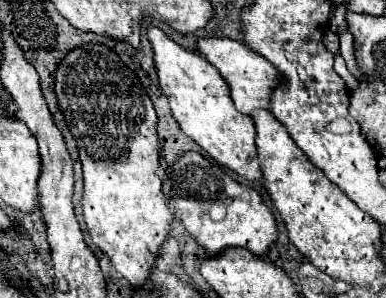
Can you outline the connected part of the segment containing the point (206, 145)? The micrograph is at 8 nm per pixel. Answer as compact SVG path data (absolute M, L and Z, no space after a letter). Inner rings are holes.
M155 25L149 27L149 41L153 45L161 89L169 99L173 117L179 123L181 131L191 137L203 151L207 151L209 157L215 159L219 165L231 169L247 181L261 183L263 173L259 169L255 149L255 123L251 117L241 115L235 109L229 95L229 85L221 79L219 71L199 53L191 53L179 47Z

